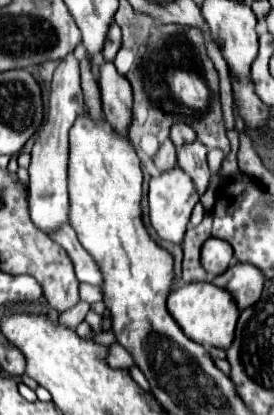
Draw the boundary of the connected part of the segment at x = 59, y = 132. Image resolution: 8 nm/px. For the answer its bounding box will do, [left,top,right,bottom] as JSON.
[30,54,84,236]

